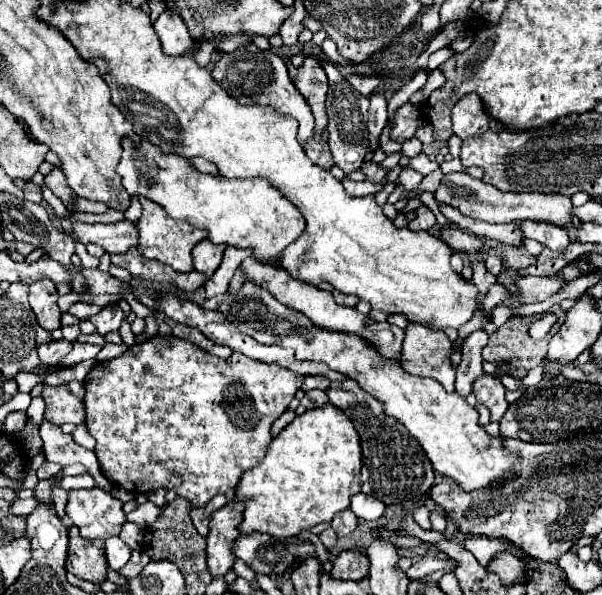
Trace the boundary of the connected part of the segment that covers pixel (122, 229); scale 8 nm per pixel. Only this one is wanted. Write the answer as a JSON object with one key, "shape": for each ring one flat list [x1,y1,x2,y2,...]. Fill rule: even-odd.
{"shape":[[121,220,117,224,75,222,73,236,83,244,99,244,111,254,121,254,127,252,131,246,137,246,137,226,131,220]]}

